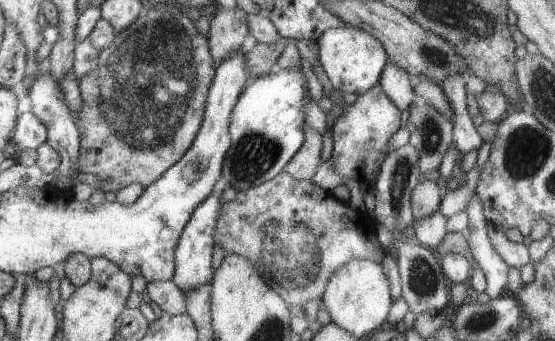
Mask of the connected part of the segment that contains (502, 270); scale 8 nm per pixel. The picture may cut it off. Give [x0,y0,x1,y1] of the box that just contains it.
[464,192,509,299]

